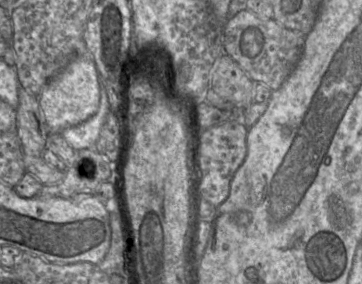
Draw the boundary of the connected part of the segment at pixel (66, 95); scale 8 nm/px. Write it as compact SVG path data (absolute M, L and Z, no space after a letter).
M86 50L71 60L58 74L52 77L38 94L49 135L78 125L91 118L100 102L99 75L92 55Z

